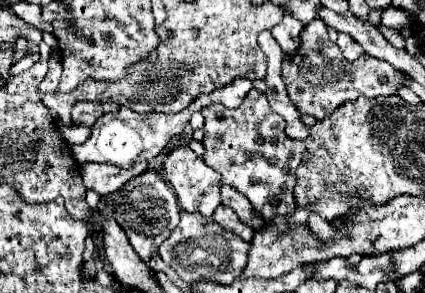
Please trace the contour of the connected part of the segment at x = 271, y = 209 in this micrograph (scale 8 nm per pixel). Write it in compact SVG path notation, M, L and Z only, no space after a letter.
M251 88L239 108L229 110L223 104L211 104L205 108L203 116L205 164L223 176L223 184L245 194L267 224L277 216L289 218L297 210L293 186L297 180L295 170L305 156L305 144L285 136L285 120L271 110L267 96Z

